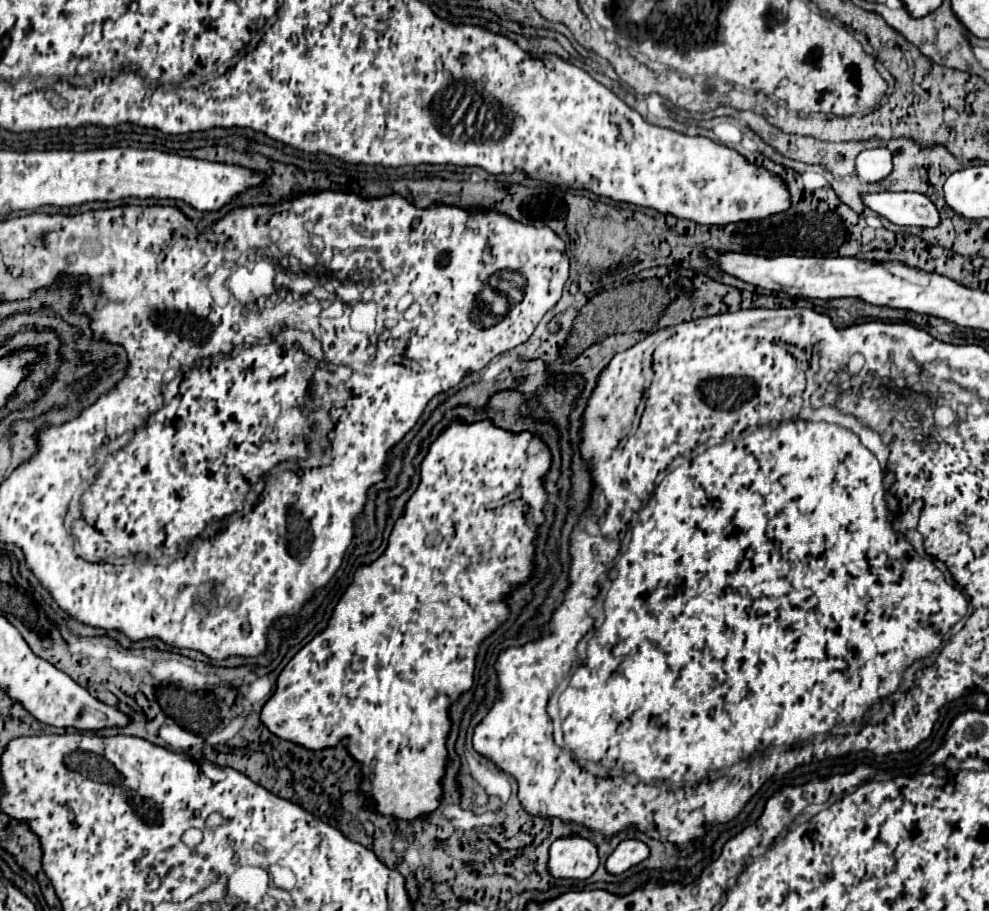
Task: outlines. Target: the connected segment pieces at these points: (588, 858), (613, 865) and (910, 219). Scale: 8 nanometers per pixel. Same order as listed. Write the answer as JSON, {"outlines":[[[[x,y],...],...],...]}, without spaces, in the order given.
{"outlines":[[[[569,835],[551,845],[549,871],[561,879],[587,879],[599,867],[597,845],[591,839]]],[[[625,839],[621,841],[615,851],[609,855],[605,867],[611,875],[619,875],[623,871],[627,871],[629,867],[641,863],[643,859],[649,857],[649,847],[643,841],[635,841],[635,839]]],[[[869,193],[863,197],[863,203],[895,225],[937,227],[941,223],[939,209],[923,193]]]]}

